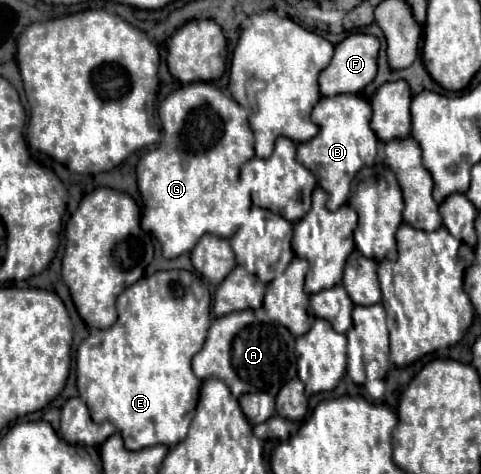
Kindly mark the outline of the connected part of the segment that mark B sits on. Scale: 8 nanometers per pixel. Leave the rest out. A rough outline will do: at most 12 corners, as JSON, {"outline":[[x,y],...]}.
{"outline":[[356,94],[320,98],[318,134],[298,160],[328,192],[348,202],[356,172],[372,166],[378,138],[372,106]]}

